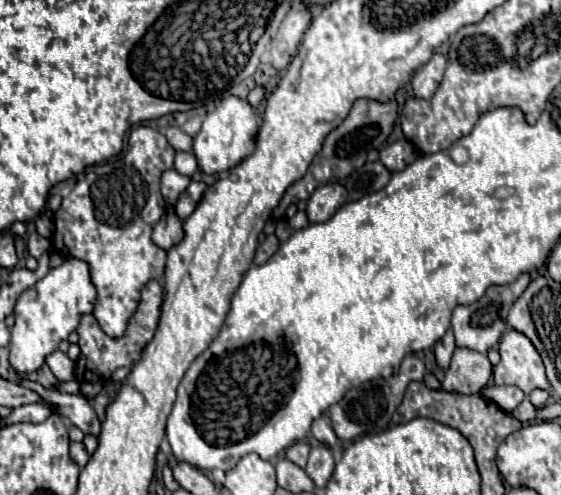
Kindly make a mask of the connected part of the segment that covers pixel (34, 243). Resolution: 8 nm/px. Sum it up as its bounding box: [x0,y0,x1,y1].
[27,233,49,259]

